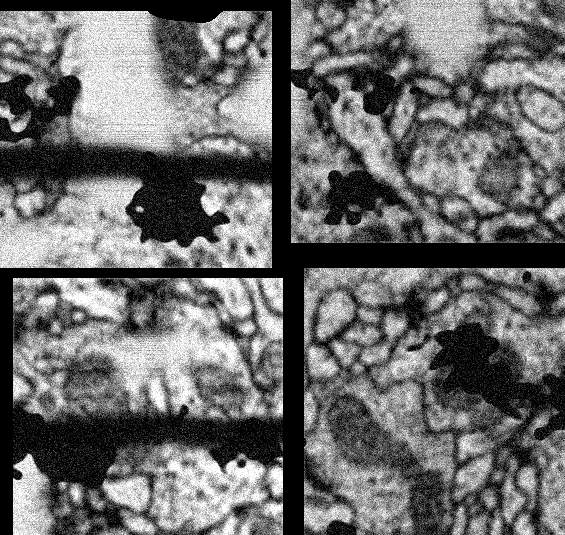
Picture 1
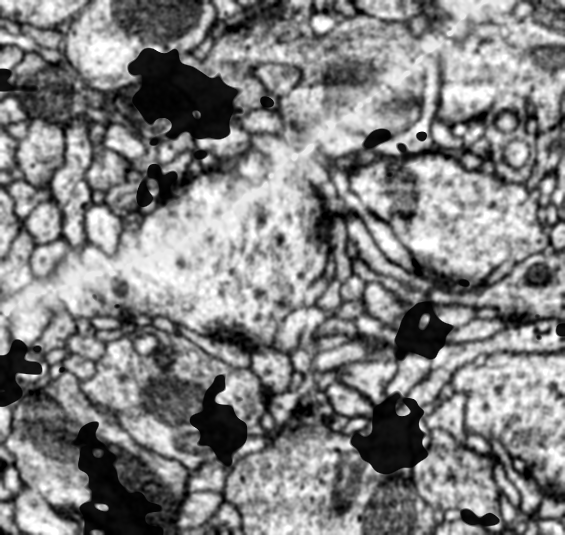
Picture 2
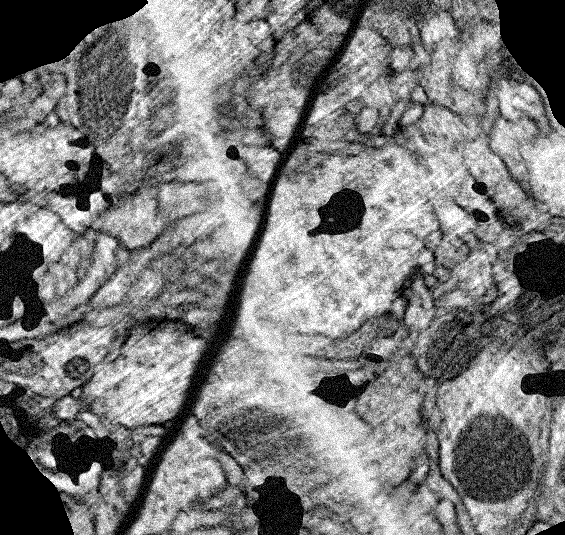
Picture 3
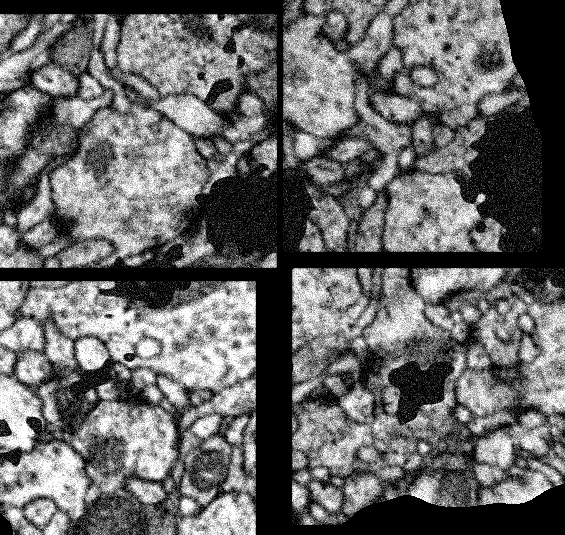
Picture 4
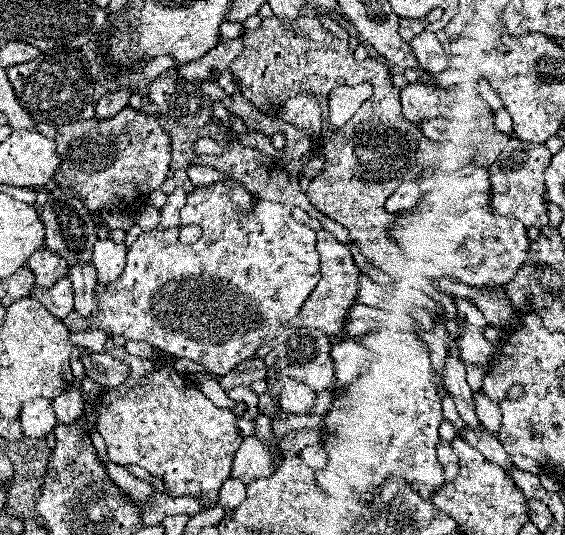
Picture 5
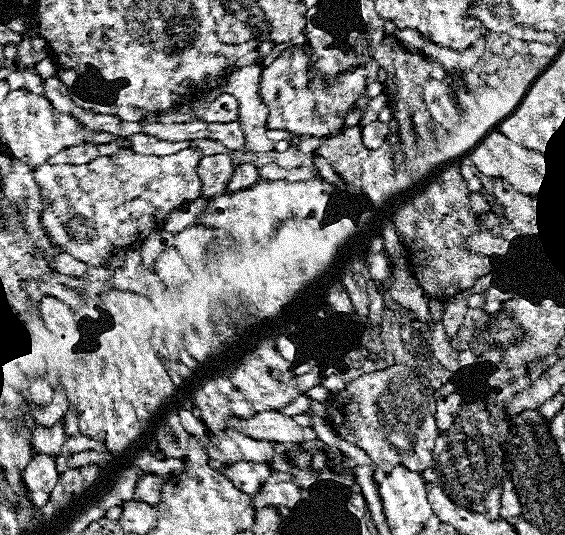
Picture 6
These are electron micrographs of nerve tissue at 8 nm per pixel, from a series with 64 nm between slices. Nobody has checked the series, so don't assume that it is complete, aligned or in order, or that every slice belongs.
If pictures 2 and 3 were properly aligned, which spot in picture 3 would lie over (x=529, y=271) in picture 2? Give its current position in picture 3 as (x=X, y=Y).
(x=86, y=367)

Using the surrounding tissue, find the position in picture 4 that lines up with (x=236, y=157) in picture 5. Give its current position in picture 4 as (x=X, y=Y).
(x=242, y=399)

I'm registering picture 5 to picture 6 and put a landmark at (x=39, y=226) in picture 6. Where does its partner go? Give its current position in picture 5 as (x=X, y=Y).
(x=365, y=510)

